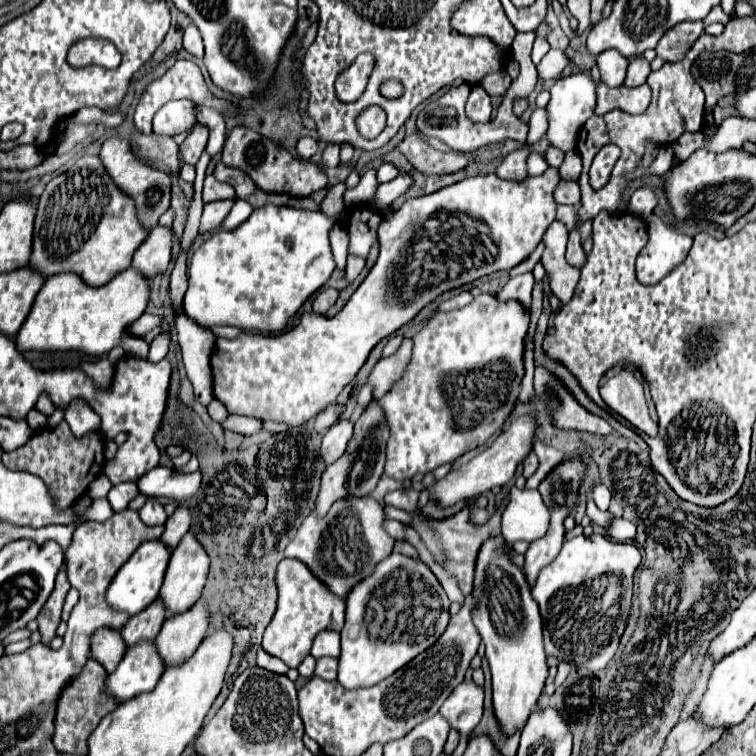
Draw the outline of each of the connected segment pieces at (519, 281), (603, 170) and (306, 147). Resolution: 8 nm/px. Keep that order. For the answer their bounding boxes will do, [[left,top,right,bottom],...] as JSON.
[[498,273,534,309],[590,145,620,189],[296,137,316,159]]

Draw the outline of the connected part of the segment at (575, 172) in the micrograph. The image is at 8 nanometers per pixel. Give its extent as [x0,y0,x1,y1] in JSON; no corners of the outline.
[559,148,582,180]

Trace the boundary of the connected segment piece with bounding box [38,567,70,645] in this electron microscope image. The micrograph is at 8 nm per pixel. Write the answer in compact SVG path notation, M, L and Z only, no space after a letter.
M62 567L58 573L58 579L56 579L56 587L38 615L38 631L42 635L44 645L48 645L56 637L56 621L60 621L62 603L64 603L68 589L70 589L70 583L66 579L66 567Z

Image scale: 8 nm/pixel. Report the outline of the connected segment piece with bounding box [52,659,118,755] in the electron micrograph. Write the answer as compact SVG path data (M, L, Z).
M88 659L86 665L82 667L80 675L74 677L58 695L56 703L56 717L54 717L54 735L52 743L58 751L62 753L72 753L72 755L86 755L86 739L88 735L96 729L100 719L116 709L118 701L110 699L104 695L104 679L106 679L106 669L96 661Z

